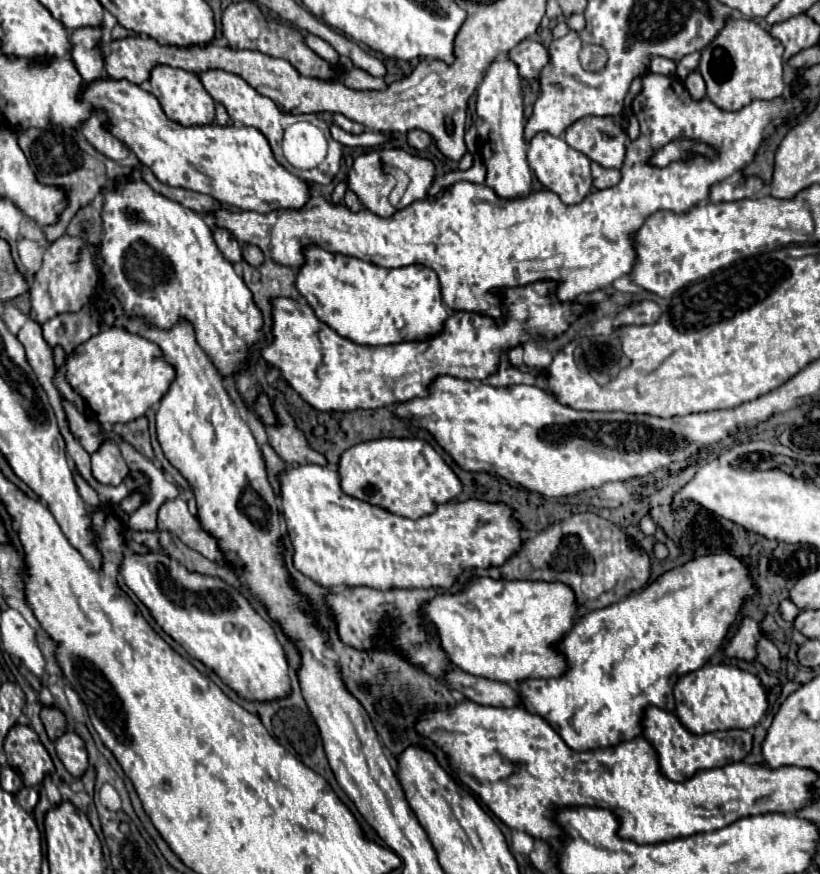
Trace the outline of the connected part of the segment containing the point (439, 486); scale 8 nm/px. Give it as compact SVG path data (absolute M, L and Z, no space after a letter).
M418 438L360 442L342 454L338 474L344 494L406 518L426 516L434 512L438 504L446 504L462 492L462 484L452 468L428 442Z

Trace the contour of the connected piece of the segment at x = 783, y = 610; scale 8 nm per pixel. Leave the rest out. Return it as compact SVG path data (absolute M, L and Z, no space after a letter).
M782 600L780 602L780 614L786 622L794 622L794 618L800 614L800 610L790 600Z

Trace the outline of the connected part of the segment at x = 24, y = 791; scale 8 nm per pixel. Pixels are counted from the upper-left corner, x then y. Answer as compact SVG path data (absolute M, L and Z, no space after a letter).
M23 786L16 794L16 800L24 810L31 813L39 801L39 793L33 787Z

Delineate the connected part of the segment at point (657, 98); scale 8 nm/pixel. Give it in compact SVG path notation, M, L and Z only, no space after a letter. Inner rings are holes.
M648 72L642 78L642 92L634 98L632 110L640 120L640 136L630 142L626 160L622 166L622 180L620 184L596 190L588 194L580 204L564 204L554 192L532 192L528 198L518 200L504 200L498 198L488 186L484 184L472 184L472 182L456 182L452 186L452 194L446 194L440 200L418 200L410 206L398 210L390 218L380 218L372 214L370 210L350 212L344 204L330 204L322 196L312 196L300 210L274 210L268 214L258 212L230 212L230 210L218 210L216 226L222 226L232 232L232 236L238 242L254 244L258 246L266 258L272 258L274 262L282 266L290 266L298 270L304 266L304 250L310 244L316 244L328 252L338 252L344 256L356 256L360 260L384 266L384 268L400 268L400 266L412 266L422 264L432 268L438 274L440 288L442 288L442 300L450 310L466 310L474 314L484 314L488 318L500 320L504 316L502 296L496 290L502 288L518 288L528 286L540 280L556 282L554 296L558 302L572 302L580 294L594 292L600 288L610 286L616 278L628 274L632 270L632 264L636 260L634 246L632 246L632 234L642 226L642 222L658 212L658 210L672 210L672 212L686 212L700 200L708 198L710 186L724 180L726 176L742 170L748 162L752 162L758 144L762 142L764 128L778 116L796 116L804 108L804 102L800 100L800 94L790 98L776 98L770 102L754 100L748 106L744 106L738 112L724 112L718 106L714 106L708 98L696 102L690 98L684 82L678 76L660 76L654 72ZM676 138L694 138L702 140L718 150L718 156L714 160L694 156L684 162L672 162L666 168L650 166L648 160L654 154L656 148L668 144Z

